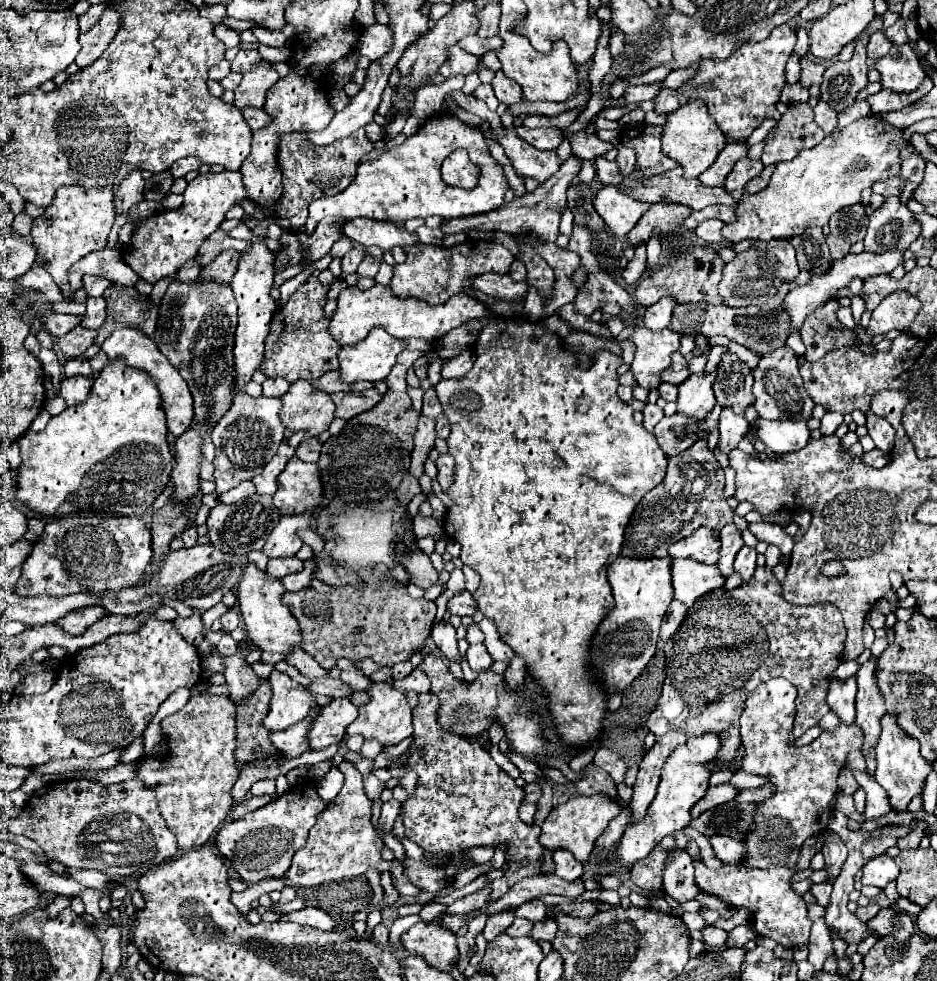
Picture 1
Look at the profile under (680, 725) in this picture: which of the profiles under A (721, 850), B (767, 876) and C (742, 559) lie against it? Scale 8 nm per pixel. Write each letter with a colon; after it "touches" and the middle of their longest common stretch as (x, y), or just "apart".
A: apart
B: touches (753, 691)
C: touches (752, 576)

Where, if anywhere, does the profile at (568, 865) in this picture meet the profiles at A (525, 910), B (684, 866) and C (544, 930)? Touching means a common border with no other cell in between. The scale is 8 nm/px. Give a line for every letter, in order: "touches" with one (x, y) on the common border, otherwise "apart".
A: apart
B: apart
C: apart

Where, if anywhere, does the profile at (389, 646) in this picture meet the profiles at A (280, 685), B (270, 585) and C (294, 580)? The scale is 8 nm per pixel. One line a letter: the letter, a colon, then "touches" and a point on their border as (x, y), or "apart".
A: apart
B: touches (294, 617)
C: touches (298, 590)

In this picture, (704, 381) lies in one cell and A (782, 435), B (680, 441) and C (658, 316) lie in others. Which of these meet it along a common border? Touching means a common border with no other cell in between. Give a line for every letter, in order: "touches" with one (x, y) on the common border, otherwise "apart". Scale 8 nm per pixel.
A: apart
B: touches (693, 417)
C: apart

